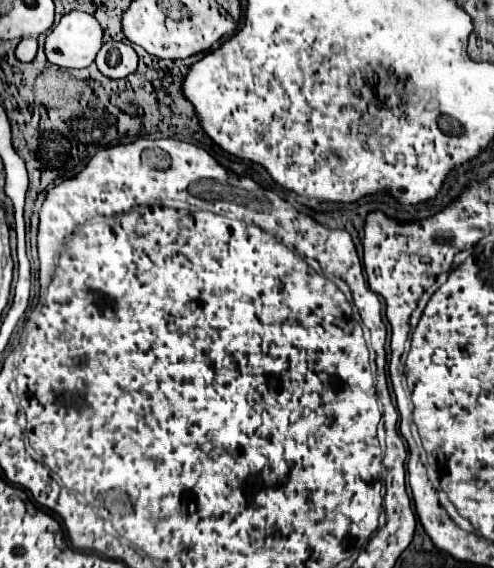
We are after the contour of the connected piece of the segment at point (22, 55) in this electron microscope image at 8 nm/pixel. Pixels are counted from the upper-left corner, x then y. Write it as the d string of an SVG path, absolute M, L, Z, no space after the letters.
M22 39L16 47L16 57L20 61L32 61L38 51L38 39Z

